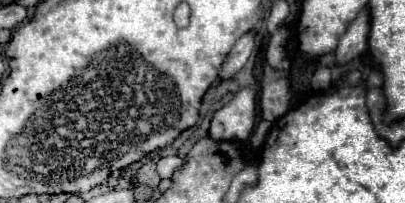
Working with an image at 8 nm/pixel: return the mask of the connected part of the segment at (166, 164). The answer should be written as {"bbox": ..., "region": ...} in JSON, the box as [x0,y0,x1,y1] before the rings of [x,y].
{"bbox":[158,157,182,179],"region":[[[164,157],[164,159],[158,161],[158,175],[160,175],[162,179],[172,177],[172,171],[174,171],[176,167],[180,167],[180,165],[182,165],[182,159],[180,159],[180,157]]]}

